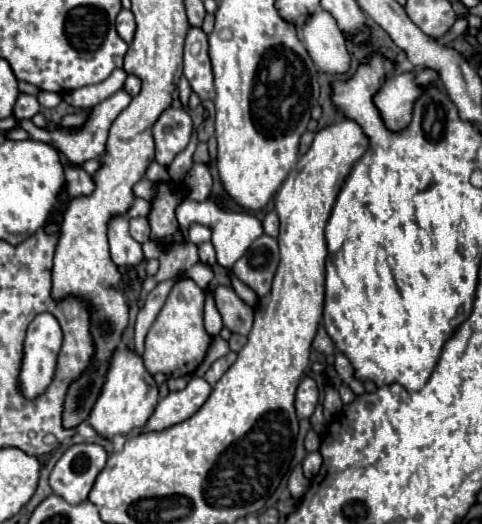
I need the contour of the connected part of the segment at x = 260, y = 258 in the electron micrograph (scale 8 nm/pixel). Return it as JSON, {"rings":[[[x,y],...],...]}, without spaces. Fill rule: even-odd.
{"rings":[[[269,235],[257,237],[247,253],[233,265],[233,275],[251,287],[257,297],[265,297],[271,289],[271,279],[279,265],[277,239]]]}

